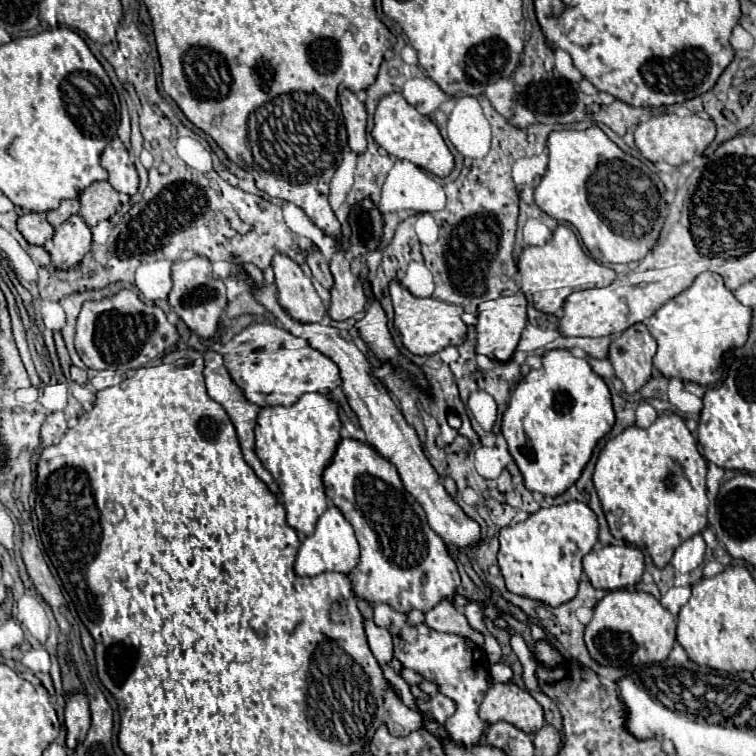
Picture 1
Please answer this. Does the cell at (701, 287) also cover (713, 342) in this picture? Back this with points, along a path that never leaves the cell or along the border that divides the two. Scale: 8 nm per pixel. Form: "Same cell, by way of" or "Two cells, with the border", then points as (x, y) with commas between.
Same cell, by way of (706, 325)

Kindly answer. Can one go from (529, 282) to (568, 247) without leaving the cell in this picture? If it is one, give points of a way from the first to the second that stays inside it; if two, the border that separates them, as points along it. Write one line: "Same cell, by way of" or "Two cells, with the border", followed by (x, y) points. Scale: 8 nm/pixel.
Same cell, by way of (555, 257)

